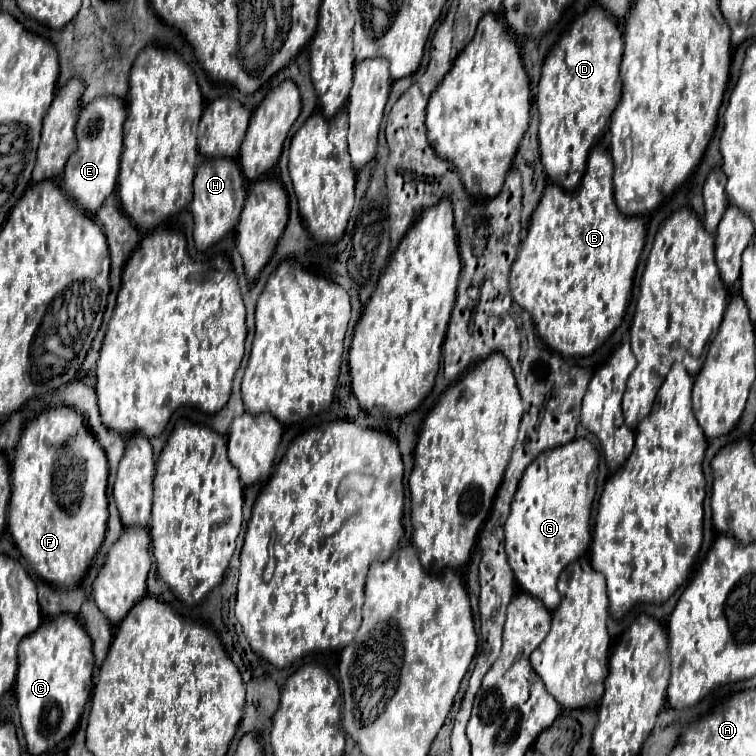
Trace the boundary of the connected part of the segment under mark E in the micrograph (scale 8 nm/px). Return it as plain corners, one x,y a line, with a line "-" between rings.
115,96
95,98
85,104
77,122
77,150
69,156
63,172
65,194
83,206
87,212
95,212
107,196
115,192
119,176
119,158
123,152
123,122
125,122
125,102

